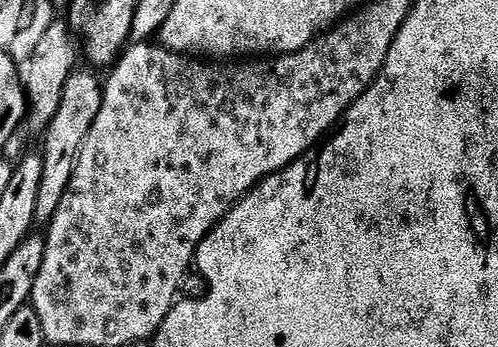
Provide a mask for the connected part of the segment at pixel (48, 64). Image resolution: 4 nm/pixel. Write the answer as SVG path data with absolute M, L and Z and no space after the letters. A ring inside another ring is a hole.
M56 22L45 30L41 43L25 64L25 91L27 94L27 115L25 128L28 133L42 134L57 118L57 110L61 110L61 102L65 94L65 82L77 70L75 64L81 60L81 44L74 31L66 23Z

